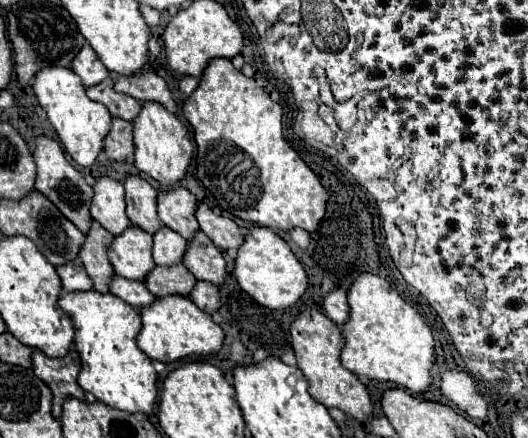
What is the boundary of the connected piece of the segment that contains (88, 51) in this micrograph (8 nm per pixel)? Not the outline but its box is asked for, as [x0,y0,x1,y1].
[71,44,109,88]

